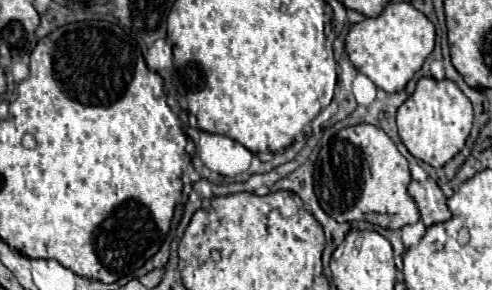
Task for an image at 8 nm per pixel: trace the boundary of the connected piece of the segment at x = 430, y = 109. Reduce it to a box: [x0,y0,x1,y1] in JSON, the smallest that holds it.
[396,76,472,168]

